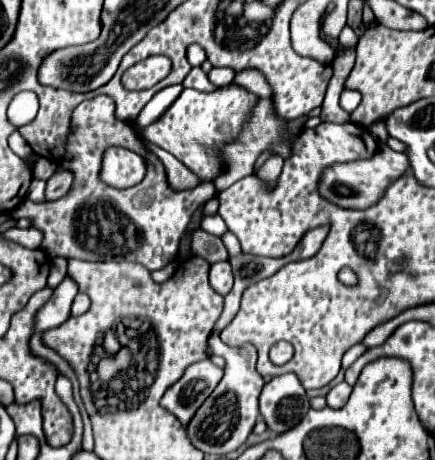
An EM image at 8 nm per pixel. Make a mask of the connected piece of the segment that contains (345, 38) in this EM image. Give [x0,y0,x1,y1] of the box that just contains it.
[339,27,357,49]

